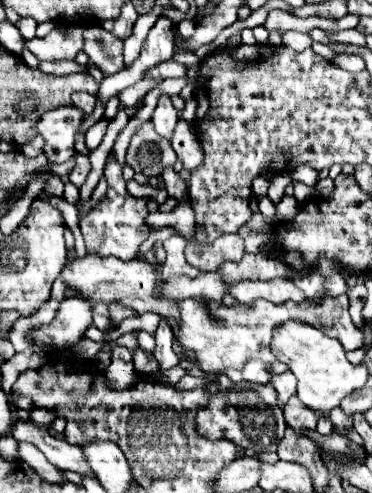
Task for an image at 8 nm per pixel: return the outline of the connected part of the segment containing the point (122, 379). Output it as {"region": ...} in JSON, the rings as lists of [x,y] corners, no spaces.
{"region":[[[116,345],[112,349],[112,361],[106,367],[106,377],[108,377],[108,383],[114,389],[128,389],[128,387],[132,387],[136,383],[138,373],[134,369],[132,355],[130,355],[128,347]]]}

